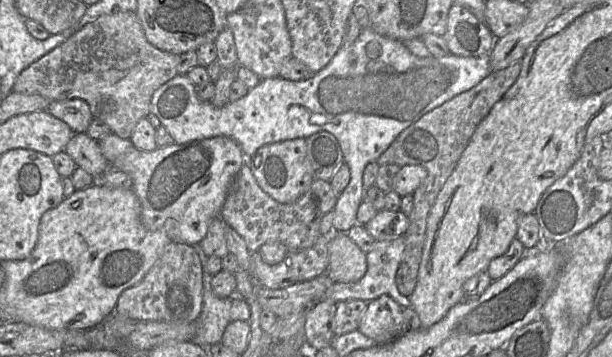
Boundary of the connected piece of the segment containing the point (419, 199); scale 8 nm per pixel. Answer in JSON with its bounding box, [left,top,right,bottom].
[376,62,521,297]

